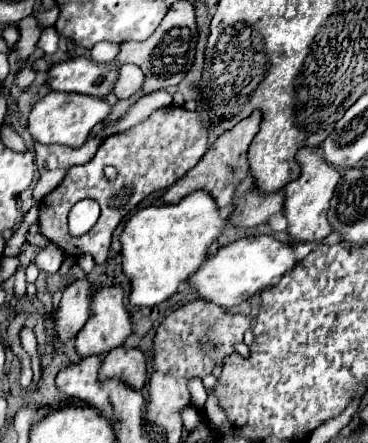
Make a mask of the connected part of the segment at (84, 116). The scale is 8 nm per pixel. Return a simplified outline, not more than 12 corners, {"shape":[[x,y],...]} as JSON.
{"shape":[[48,92],[28,132],[40,144],[78,148],[110,106],[76,92]]}

